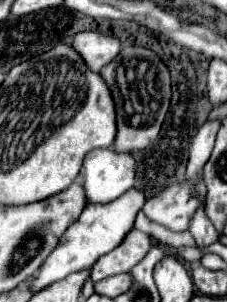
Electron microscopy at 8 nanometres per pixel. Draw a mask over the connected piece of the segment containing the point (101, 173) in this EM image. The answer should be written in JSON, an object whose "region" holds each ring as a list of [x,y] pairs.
{"region":[[[112,148],[92,150],[84,156],[80,170],[88,204],[106,204],[134,186],[134,158],[118,156]]]}

